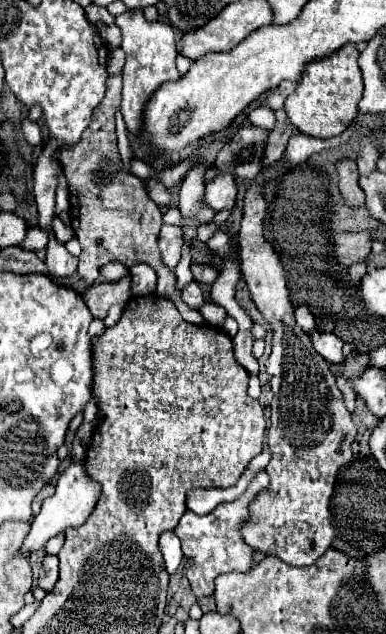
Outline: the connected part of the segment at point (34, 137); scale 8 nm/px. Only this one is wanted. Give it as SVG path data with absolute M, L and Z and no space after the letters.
M26 119L26 121L22 123L22 133L24 133L26 141L28 141L32 147L36 147L36 145L42 143L42 131L40 131L40 125L38 125L36 121Z

